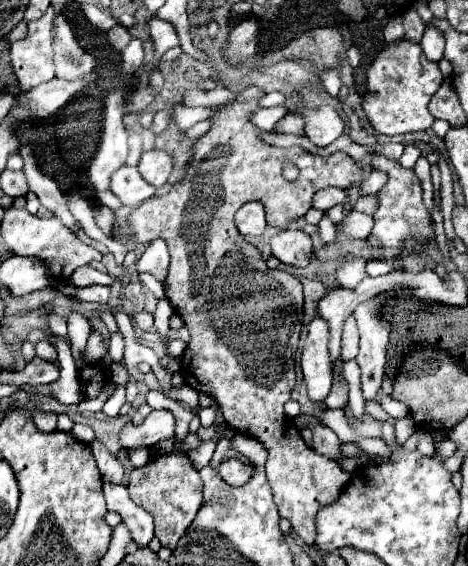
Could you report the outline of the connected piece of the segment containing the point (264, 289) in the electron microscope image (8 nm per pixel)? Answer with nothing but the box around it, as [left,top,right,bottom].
[127,86,363,546]

